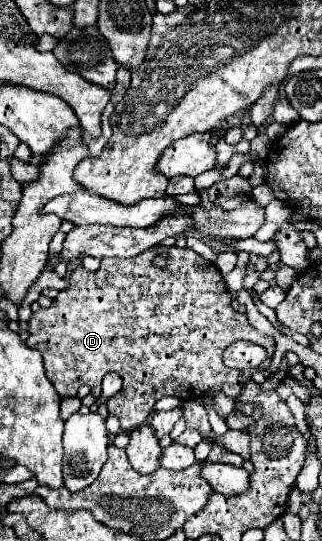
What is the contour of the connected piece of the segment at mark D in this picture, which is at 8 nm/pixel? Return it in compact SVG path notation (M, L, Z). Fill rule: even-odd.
M157 245L131 259L107 257L101 259L101 267L95 273L77 267L71 273L69 283L71 287L59 291L53 307L39 309L31 315L27 347L41 351L47 377L61 397L77 397L77 389L81 385L101 385L101 379L107 373L121 375L123 389L115 397L107 399L107 405L109 413L121 419L121 429L125 433L143 425L151 415L153 405L165 395L197 399L225 393L235 399L249 381L249 375L223 365L223 351L233 341L253 341L267 349L267 357L273 357L275 353L275 339L257 333L249 325L247 315L233 311L231 293L227 291L219 269L215 269L215 273L207 273L207 261L189 247L177 249ZM157 255L165 255L171 265L163 269L155 267L153 259Z

